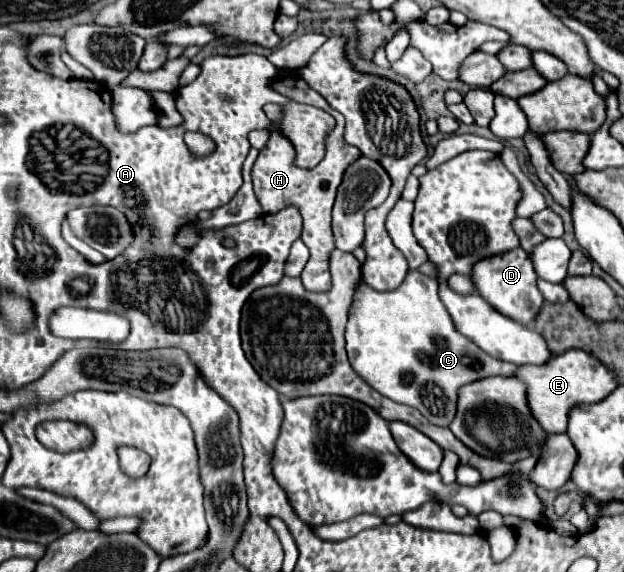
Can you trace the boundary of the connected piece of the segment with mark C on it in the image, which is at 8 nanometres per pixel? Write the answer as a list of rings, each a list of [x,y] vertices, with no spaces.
[[[410,175],[402,193],[408,201],[396,203],[386,223],[390,239],[407,256],[408,275],[404,285],[390,293],[378,293],[360,281],[346,329],[346,351],[354,371],[380,395],[418,409],[432,425],[450,427],[456,415],[458,389],[462,385],[492,375],[512,377],[518,365],[490,357],[468,337],[458,333],[438,297],[437,279],[418,273],[416,266],[428,260],[410,227],[414,211],[414,203],[410,201],[416,199],[418,189],[418,177]]]

